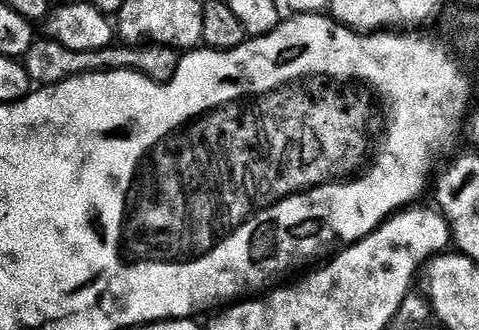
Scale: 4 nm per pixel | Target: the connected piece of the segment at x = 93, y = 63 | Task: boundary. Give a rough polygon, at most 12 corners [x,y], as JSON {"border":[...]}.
{"border":[[46,37],[28,49],[32,84],[104,70],[177,73],[180,48],[147,43],[78,51]]}

